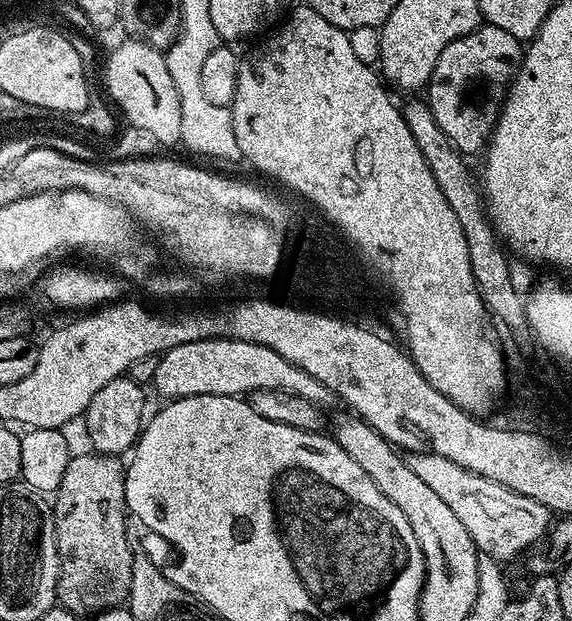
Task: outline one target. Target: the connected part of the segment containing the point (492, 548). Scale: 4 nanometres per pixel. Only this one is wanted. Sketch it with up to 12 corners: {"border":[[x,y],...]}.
{"border":[[427,450],[413,473],[488,559],[506,562],[552,527],[543,503]]}

